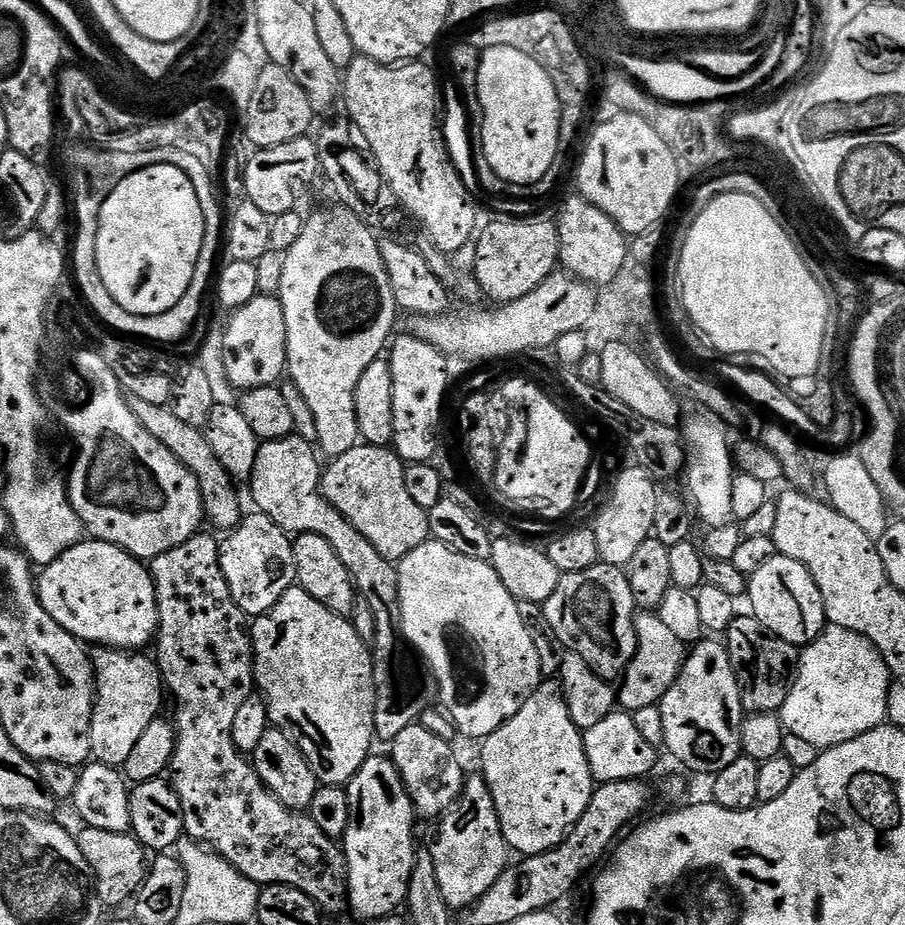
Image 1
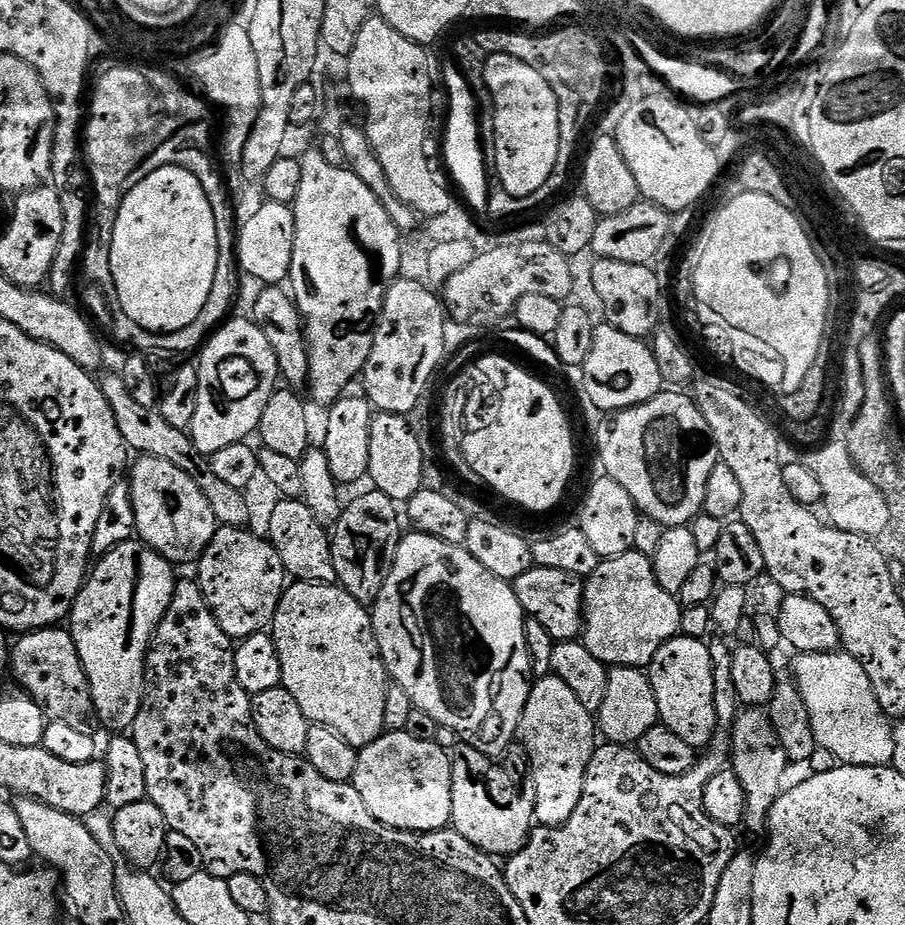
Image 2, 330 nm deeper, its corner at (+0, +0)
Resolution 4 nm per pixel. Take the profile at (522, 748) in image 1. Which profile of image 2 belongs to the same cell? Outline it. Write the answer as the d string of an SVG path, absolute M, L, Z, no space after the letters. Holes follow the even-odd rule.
M553 676L539 677L533 683L526 706L519 709L520 740L528 751L532 767L532 814L541 828L565 824L574 812L582 794L582 782L590 766L590 758L598 747L598 720L574 695L574 690Z

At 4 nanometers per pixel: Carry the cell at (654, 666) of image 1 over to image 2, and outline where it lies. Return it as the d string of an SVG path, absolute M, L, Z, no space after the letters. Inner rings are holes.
M635 550L615 556L609 560L601 559L600 565L592 576L587 577L584 585L584 628L582 642L594 658L612 668L647 669L658 650L667 640L681 635L680 616L682 605L675 595L662 586L658 586L656 575L649 557L638 554Z

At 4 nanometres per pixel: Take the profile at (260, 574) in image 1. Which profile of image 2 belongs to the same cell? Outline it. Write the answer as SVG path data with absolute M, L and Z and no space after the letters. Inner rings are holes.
M217 527L208 549L198 561L202 594L218 626L236 642L263 632L271 625L286 587L284 563L278 550L260 536L248 528Z

